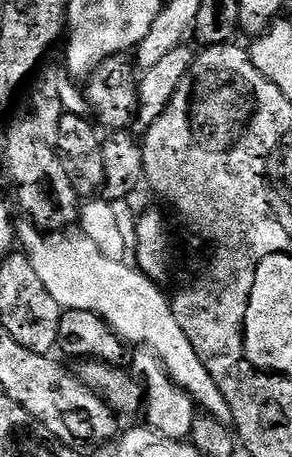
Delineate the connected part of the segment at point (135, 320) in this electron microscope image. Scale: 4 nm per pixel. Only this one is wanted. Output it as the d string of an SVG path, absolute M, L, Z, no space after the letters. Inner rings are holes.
M33 225L28 226L23 228L22 231L20 228L19 243L22 243L20 246L29 256L32 265L35 267L35 272L39 273L44 288L51 293L51 296L62 309L67 311L83 309L103 317L103 321L107 321L113 332L124 339L126 344L144 345L152 351L161 360L166 373L185 390L186 394L190 395L194 404L202 412L214 415L215 418L224 423L229 423L232 420L233 414L223 397L223 393L219 393L219 385L215 385L211 373L207 373L207 369L203 369L203 361L199 361L199 353L195 353L195 348L192 347L191 341L187 341L183 329L179 329L179 321L175 321L170 296L168 294L165 296L157 288L160 286L154 280L147 278L136 266L130 265L128 267L128 262L107 257L107 253L103 253L103 249L99 249L99 245L95 245L95 241L86 237L84 233L65 235L69 233L57 229L54 230L54 235L44 235L41 232L44 230Z

